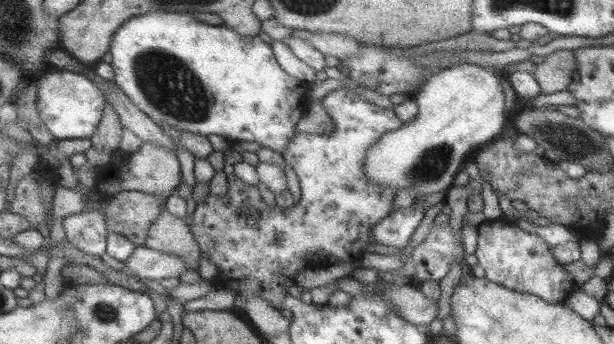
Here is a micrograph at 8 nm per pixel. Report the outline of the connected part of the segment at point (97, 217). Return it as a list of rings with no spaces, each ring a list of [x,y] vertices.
[[[105,208],[84,210],[78,214],[66,216],[63,220],[67,240],[73,242],[80,250],[98,256],[107,252],[109,235]]]

